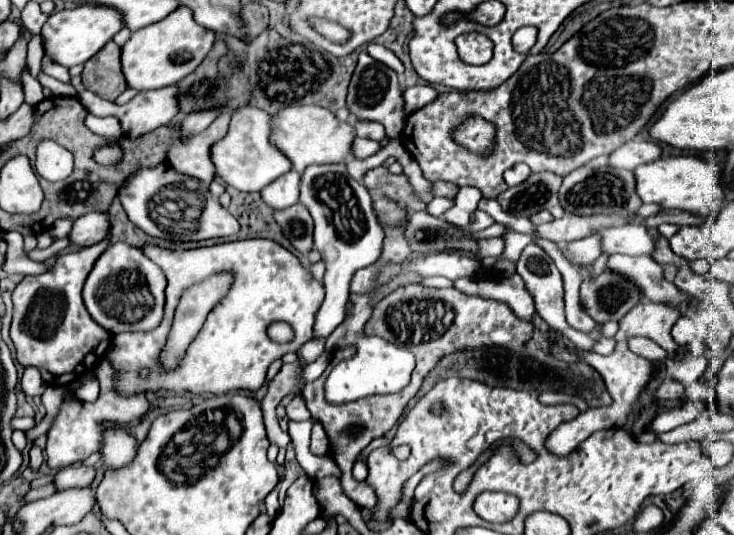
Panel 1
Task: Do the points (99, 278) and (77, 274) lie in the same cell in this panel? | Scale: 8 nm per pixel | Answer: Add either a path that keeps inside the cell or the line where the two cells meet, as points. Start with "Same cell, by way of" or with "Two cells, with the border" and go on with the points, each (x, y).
Two cells, with the border (111, 242), (110, 246), (95, 262), (85, 282), (82, 297), (91, 318), (112, 335)

